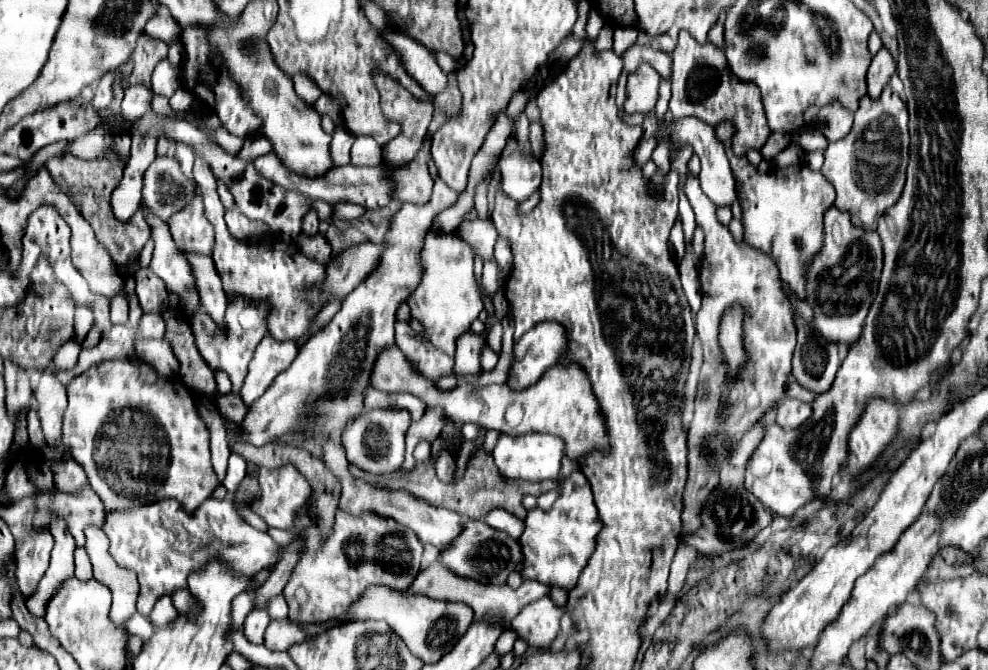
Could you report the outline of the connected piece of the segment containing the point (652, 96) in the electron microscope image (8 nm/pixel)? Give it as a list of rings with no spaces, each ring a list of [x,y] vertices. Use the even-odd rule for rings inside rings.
[[[640,64],[630,76],[628,76],[628,88],[626,88],[626,112],[640,112],[648,114],[654,110],[658,100],[658,84],[660,76],[650,68],[650,64]]]

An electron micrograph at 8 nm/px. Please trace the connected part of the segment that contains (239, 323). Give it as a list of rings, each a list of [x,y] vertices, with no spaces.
[[[234,300],[230,304],[230,308],[226,310],[226,332],[222,332],[222,328],[218,328],[214,324],[214,320],[210,320],[210,316],[206,316],[206,312],[200,308],[196,312],[196,316],[192,316],[192,332],[196,336],[196,346],[202,354],[202,358],[208,362],[208,366],[212,370],[222,368],[224,372],[228,372],[230,380],[232,380],[232,392],[240,392],[244,378],[248,374],[248,364],[252,360],[252,354],[256,350],[256,346],[260,344],[260,340],[266,336],[268,328],[266,328],[266,304],[258,304],[258,302],[248,302],[248,300]]]

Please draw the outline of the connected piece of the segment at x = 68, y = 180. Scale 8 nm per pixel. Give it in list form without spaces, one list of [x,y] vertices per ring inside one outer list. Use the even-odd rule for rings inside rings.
[[[64,154],[64,156],[56,156],[50,158],[46,162],[46,168],[50,172],[50,176],[62,186],[62,190],[68,192],[70,200],[74,200],[74,204],[78,204],[82,216],[92,224],[96,240],[100,244],[104,244],[112,256],[112,260],[116,264],[124,264],[126,260],[130,260],[132,256],[138,256],[148,240],[150,234],[150,226],[146,224],[142,212],[136,212],[128,222],[122,222],[118,218],[114,218],[112,214],[112,204],[110,204],[110,194],[114,192],[114,188],[118,186],[120,178],[122,178],[122,166],[120,164],[110,164],[110,162],[88,162],[88,160],[80,160],[72,154]]]

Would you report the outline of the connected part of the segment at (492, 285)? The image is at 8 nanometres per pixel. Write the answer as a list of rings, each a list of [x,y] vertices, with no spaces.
[[[494,260],[484,264],[484,274],[482,274],[482,286],[486,290],[486,296],[494,300],[494,294],[498,290],[498,264]]]

